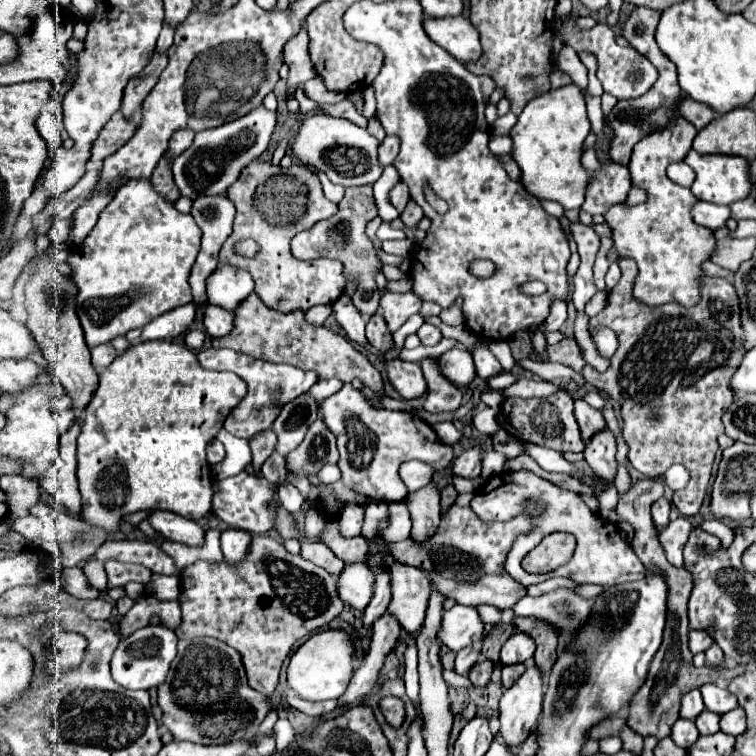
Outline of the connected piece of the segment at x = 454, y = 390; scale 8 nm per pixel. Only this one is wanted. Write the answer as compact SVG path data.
M422 359L422 371L428 383L428 397L424 401L424 409L428 413L456 411L462 405L462 391L442 375L438 359Z

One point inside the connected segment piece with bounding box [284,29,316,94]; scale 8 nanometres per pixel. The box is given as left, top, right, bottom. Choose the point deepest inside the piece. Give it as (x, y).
(301, 69)

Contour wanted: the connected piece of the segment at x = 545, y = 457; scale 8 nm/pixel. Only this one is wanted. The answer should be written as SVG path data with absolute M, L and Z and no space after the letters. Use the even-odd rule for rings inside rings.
M518 439L520 445L524 447L524 451L542 467L542 469L548 469L548 471L560 471L560 473L576 473L578 477L582 477L572 463L568 463L562 453L554 451L554 449L544 449L544 447L538 447L530 441L524 441L524 439Z

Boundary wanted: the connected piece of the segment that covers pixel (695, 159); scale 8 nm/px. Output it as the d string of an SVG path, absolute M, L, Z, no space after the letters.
M690 151L684 161L696 173L696 181L692 183L692 189L700 201L708 201L708 203L716 203L716 205L732 205L750 195L752 181L750 181L750 171L748 171L746 159L734 157L734 155L700 155L696 151Z

